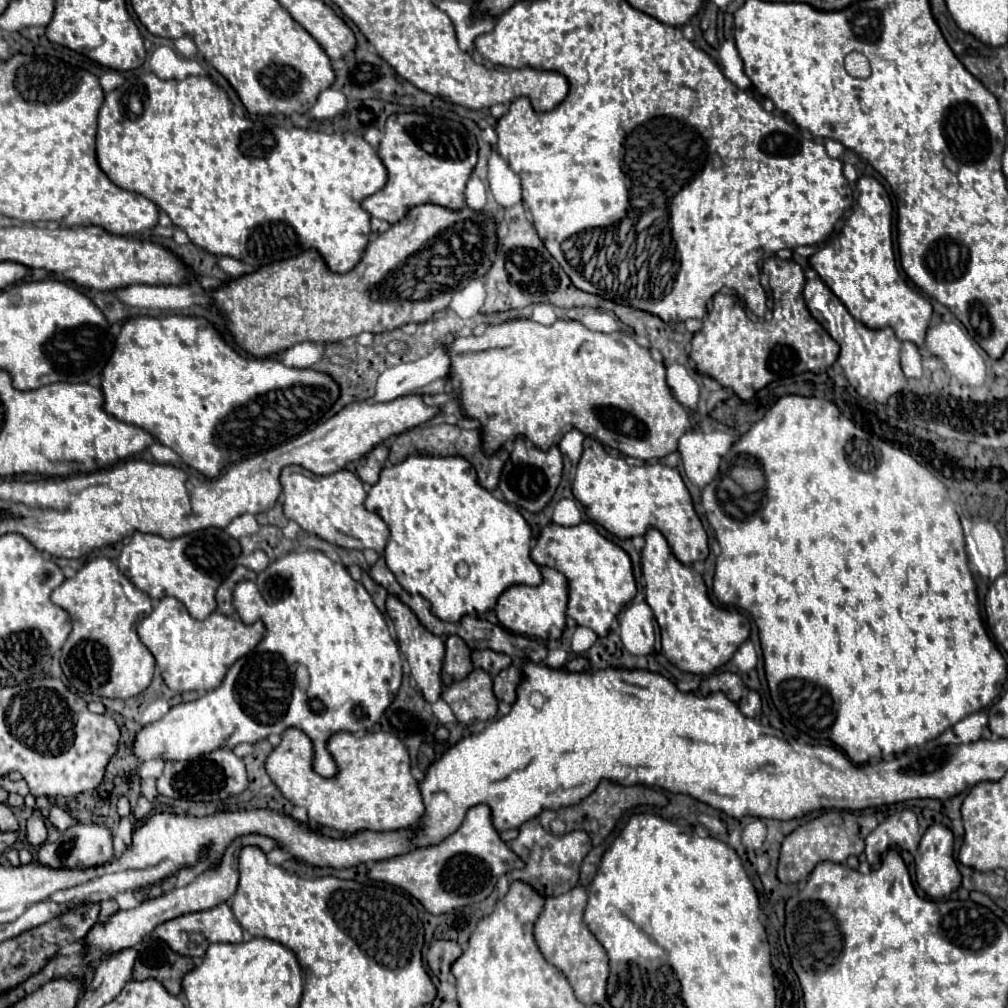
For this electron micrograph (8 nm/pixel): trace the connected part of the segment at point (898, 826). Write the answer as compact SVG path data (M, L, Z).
M909 809L885 819L865 839L864 853L870 865L878 864L889 848L900 848L915 853L922 835L919 835L917 815Z

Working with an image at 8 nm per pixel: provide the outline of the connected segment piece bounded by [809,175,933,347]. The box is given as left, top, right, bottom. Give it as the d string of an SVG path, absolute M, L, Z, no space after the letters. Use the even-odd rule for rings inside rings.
M867 175L857 179L857 191L857 205L845 217L841 233L829 245L821 245L809 257L809 263L857 321L871 329L891 327L899 341L913 341L921 347L933 307L897 271L891 239L891 199L883 185Z

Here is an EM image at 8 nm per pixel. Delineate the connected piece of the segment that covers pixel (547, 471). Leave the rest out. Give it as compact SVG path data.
M519 437L515 441L515 447L511 451L507 467L503 469L499 489L503 491L505 499L511 505L523 507L523 509L535 513L535 511L545 509L545 505L555 495L555 489L559 487L559 481L561 481L561 469L563 469L563 455L557 445L553 445L549 451L541 451L533 443Z

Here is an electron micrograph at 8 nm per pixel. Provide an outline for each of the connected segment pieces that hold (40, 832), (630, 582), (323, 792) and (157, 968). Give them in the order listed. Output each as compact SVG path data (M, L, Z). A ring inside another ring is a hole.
M33 813L27 819L27 841L31 845L41 845L47 839L47 827L45 827L45 819L39 813Z
M579 523L573 527L547 525L543 527L537 545L531 551L531 559L537 565L547 565L561 571L569 581L569 603L567 615L577 621L577 625L593 629L599 637L609 633L609 627L623 605L627 605L635 593L635 579L629 555L617 547L613 541L597 533L591 523Z
M289 727L281 735L281 743L265 759L265 771L287 801L305 807L309 821L323 827L343 833L361 829L391 831L419 821L425 807L417 781L409 769L409 753L399 737L385 731L367 733L363 737L339 731L329 739L329 753L337 763L337 773L335 777L325 779L311 767L313 745L309 737L303 731Z
M145 939L137 945L137 951L133 979L157 979L171 995L179 995L181 979L189 969L193 969L193 959L175 953L161 939Z

